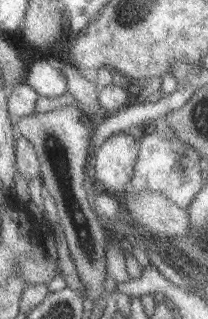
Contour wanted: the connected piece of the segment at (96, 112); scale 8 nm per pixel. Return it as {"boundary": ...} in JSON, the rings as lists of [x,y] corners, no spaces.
{"boundary":[[[71,61],[57,64],[58,70],[65,75],[68,94],[75,97],[81,103],[79,108],[91,116],[95,122],[101,121],[106,112],[98,102],[98,96],[95,92],[95,83],[86,80],[80,69],[78,69]]]}

